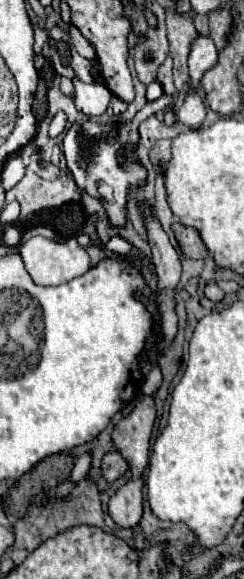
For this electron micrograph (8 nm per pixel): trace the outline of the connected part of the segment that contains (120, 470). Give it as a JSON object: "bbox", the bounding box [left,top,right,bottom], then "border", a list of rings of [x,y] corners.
{"bbox":[100,452,128,482],"border":[[[110,452],[110,454],[106,454],[106,456],[102,458],[100,472],[102,472],[102,476],[104,476],[106,482],[114,482],[114,480],[120,478],[122,474],[126,474],[126,470],[128,470],[128,464],[126,464],[126,460],[124,460],[120,454]]]}

